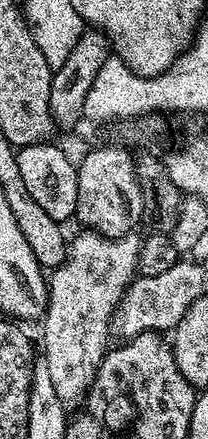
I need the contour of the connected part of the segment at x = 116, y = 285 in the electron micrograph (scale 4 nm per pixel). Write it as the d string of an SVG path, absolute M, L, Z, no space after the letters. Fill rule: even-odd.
M83 230L80 231L75 238L71 238L69 245L67 246L66 260L59 266L55 268L48 279L47 287L49 289L49 301L46 302L46 312L42 318L42 347L40 343L40 351L44 354L44 362L48 365L48 373L52 376L52 385L56 388L56 397L60 397L60 401L63 406L67 409L74 409L79 406L86 398L86 392L89 391L90 386L96 373L98 372L98 366L102 364L102 359L106 356L108 350L108 344L106 344L106 338L111 338L112 335L112 318L113 311L118 307L119 301L122 299L123 293L129 287L130 282L137 274L138 261L139 261L139 245L141 240L136 237L135 234L126 235L124 238L110 239L104 238L103 235L98 235L93 231Z

